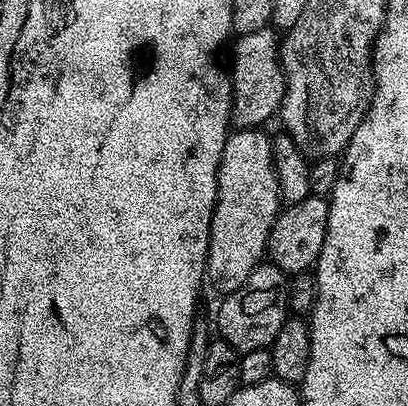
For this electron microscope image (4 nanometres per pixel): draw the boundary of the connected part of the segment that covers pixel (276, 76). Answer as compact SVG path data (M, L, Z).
M274 27L244 32L234 41L235 57L229 67L231 82L231 124L236 129L262 129L270 116L274 117L283 104L285 82L281 63L281 36Z

